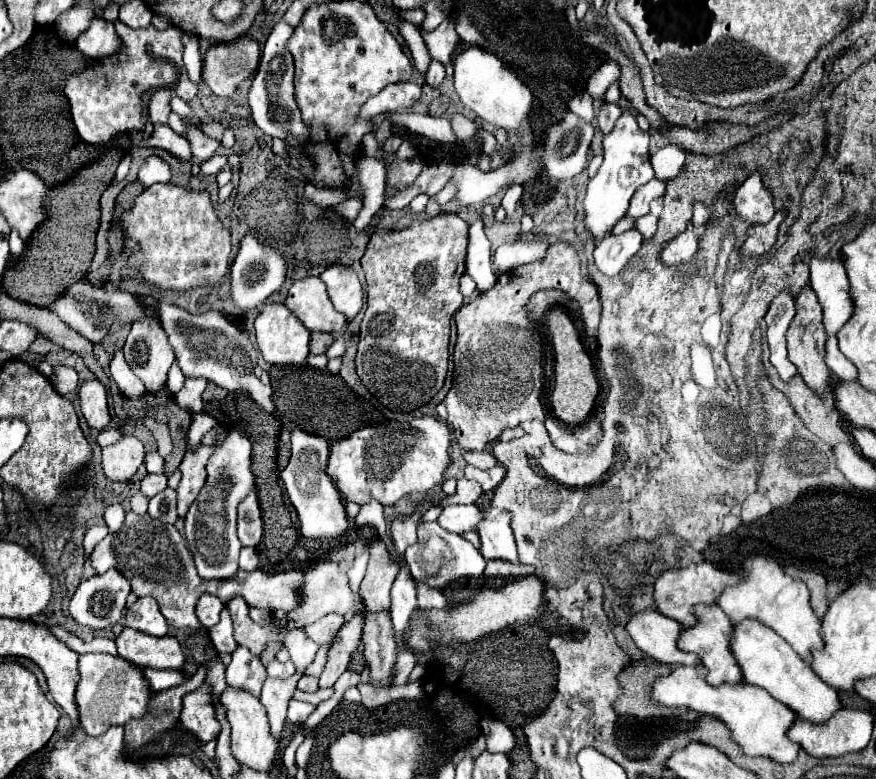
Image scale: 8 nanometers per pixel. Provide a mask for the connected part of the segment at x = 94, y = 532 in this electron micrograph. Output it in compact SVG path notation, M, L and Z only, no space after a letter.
M92 526L92 528L88 528L86 534L84 534L84 554L90 556L92 548L94 548L106 534L108 534L108 526Z

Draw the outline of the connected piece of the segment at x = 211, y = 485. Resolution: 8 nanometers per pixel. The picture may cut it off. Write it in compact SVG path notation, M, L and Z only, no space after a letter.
M240 428L228 430L220 448L210 456L206 464L208 472L206 484L184 518L184 536L188 540L188 548L192 550L200 578L224 580L238 570L238 552L242 544L236 536L236 514L238 514L238 504L246 498L246 492L254 490L250 454L252 454L252 442L244 434L244 430Z

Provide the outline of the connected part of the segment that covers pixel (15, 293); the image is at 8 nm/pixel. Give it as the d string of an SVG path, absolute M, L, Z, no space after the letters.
M110 150L104 154L102 160L82 168L70 182L50 190L50 220L46 220L42 228L34 232L34 240L26 248L24 258L4 276L2 286L10 298L34 304L38 308L48 308L58 296L62 296L62 292L66 292L68 284L76 284L86 278L86 270L96 252L100 196L110 186L118 162L120 152Z

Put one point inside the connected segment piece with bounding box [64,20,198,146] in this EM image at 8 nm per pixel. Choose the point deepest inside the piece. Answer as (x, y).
(105, 100)

